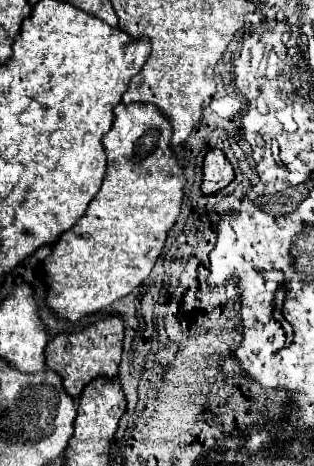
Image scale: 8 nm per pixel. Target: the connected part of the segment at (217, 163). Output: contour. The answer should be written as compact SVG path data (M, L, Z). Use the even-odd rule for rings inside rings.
M210 148L204 158L204 182L202 192L204 194L216 194L218 190L226 188L234 180L234 168L230 160L224 156L222 150Z

